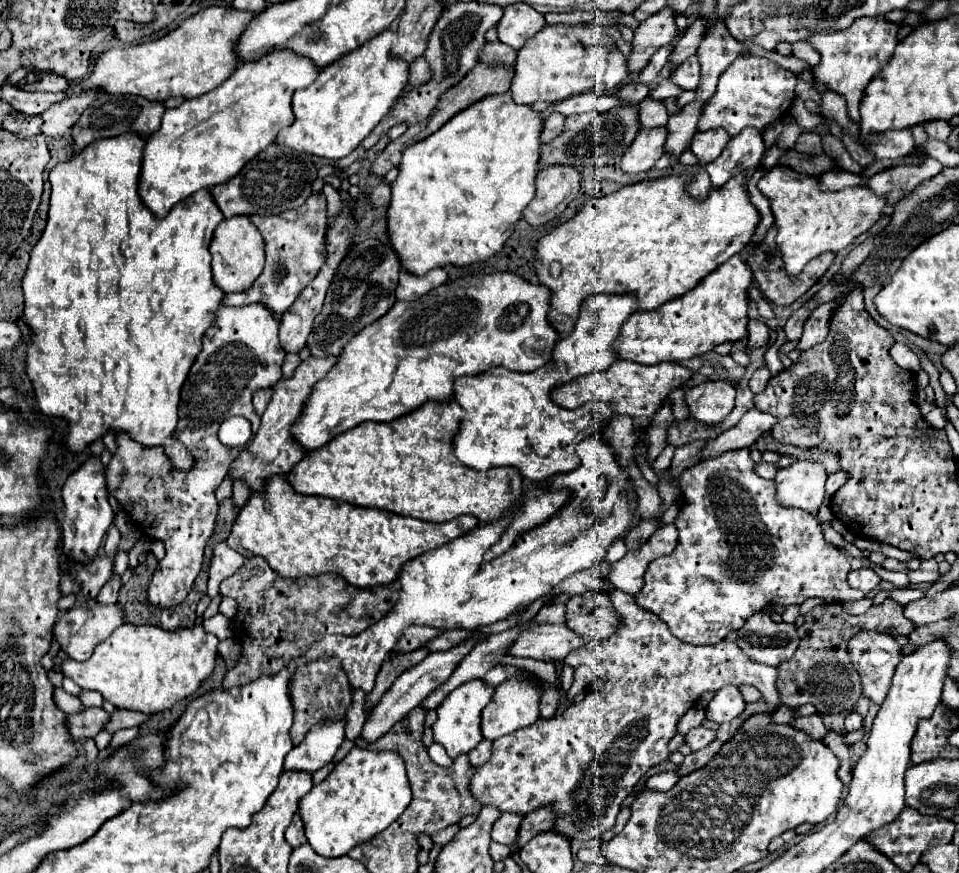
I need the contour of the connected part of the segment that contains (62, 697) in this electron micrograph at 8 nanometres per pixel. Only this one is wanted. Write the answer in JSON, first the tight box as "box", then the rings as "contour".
{"box":[55,688,85,714],"contour":[[[57,688],[57,690],[55,690],[55,704],[57,704],[65,714],[77,714],[77,712],[83,712],[83,708],[85,708],[77,696],[67,694],[63,688]]]}

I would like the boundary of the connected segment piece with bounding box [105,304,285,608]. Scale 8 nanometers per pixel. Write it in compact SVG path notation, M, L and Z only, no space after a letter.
M249 304L249 308L219 308L217 324L203 338L203 350L183 384L179 402L177 436L195 456L193 470L177 472L165 458L163 448L141 448L125 434L117 436L119 448L105 472L107 490L145 536L165 544L165 558L157 564L147 588L149 606L171 608L181 604L201 570L205 548L199 546L207 546L219 508L215 488L227 476L229 464L243 450L223 446L217 430L227 418L243 416L251 422L251 432L257 432L259 416L251 406L253 392L281 380L281 364L285 358L285 352L281 352L277 344L279 320L275 318L277 316L269 316L261 304Z

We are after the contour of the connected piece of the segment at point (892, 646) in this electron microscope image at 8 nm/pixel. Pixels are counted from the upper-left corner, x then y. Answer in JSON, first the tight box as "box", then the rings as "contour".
{"box":[849,632,903,706],"contour":[[[857,632],[849,644],[849,656],[863,680],[863,694],[877,706],[883,704],[891,688],[901,654],[903,648],[893,636],[877,632]]]}

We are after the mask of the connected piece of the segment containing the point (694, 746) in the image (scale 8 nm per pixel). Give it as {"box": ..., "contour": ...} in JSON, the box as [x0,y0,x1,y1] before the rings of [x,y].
{"box":[687,726,717,752],"contour":[[[705,726],[693,728],[693,730],[687,734],[687,744],[691,746],[691,750],[693,750],[693,752],[695,752],[695,750],[701,750],[701,748],[705,748],[709,742],[713,742],[715,734],[717,734],[715,730],[705,728]]]}

